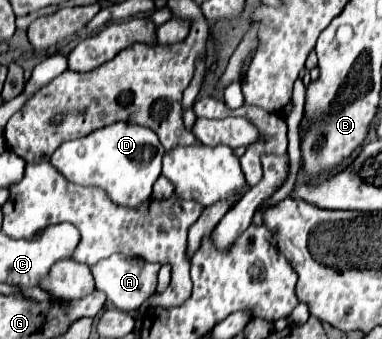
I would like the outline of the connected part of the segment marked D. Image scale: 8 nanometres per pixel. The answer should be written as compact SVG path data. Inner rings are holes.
M118 121L86 137L62 143L50 157L50 163L72 183L102 187L108 191L114 203L136 207L138 203L150 199L152 185L160 177L162 155L164 147L154 131L150 131L148 127Z

